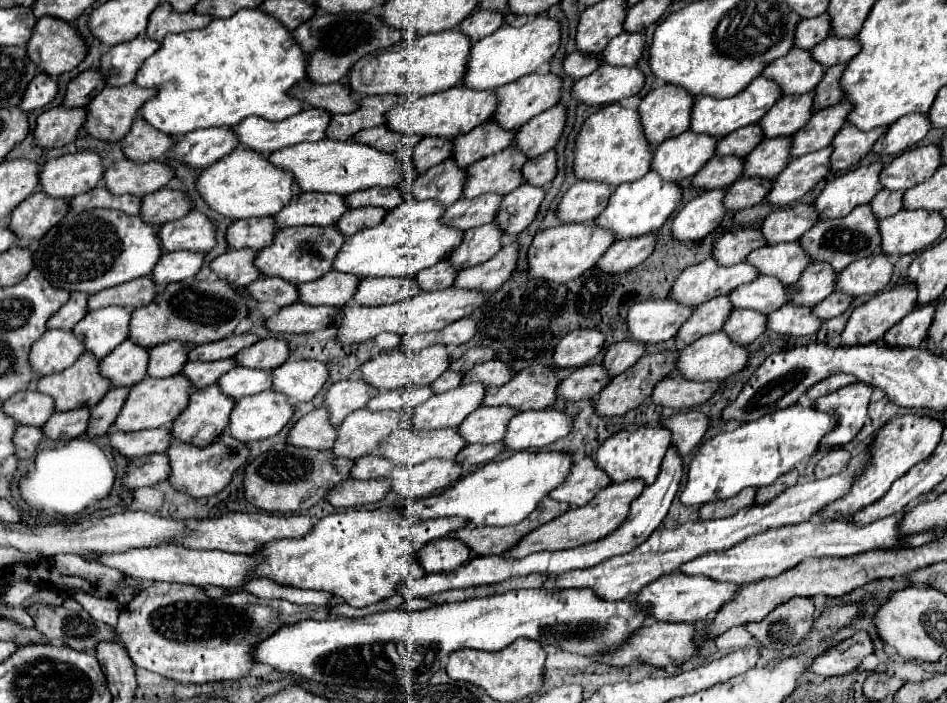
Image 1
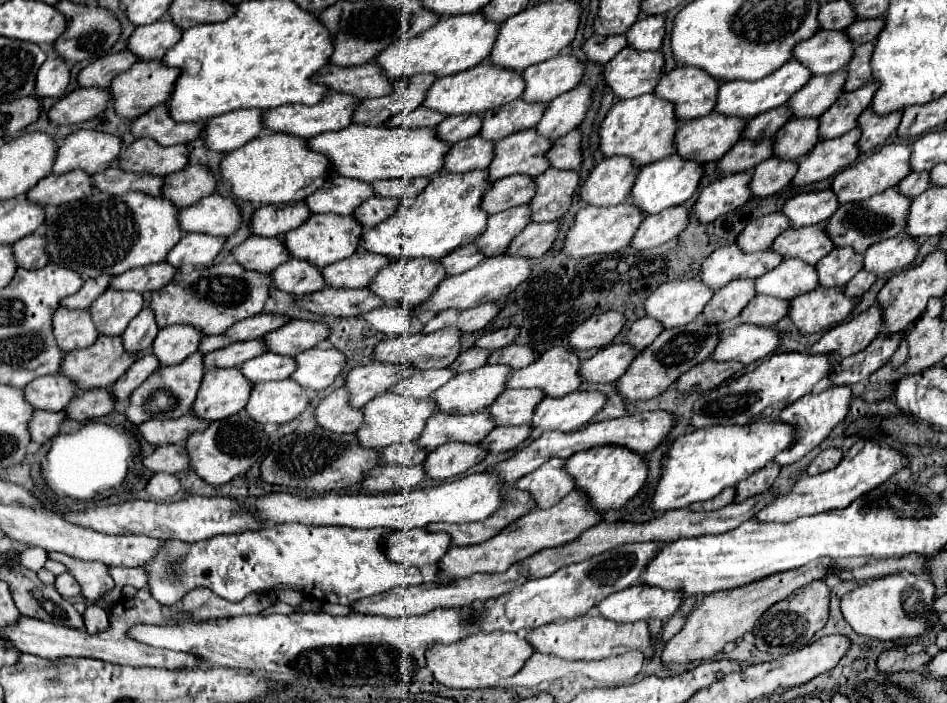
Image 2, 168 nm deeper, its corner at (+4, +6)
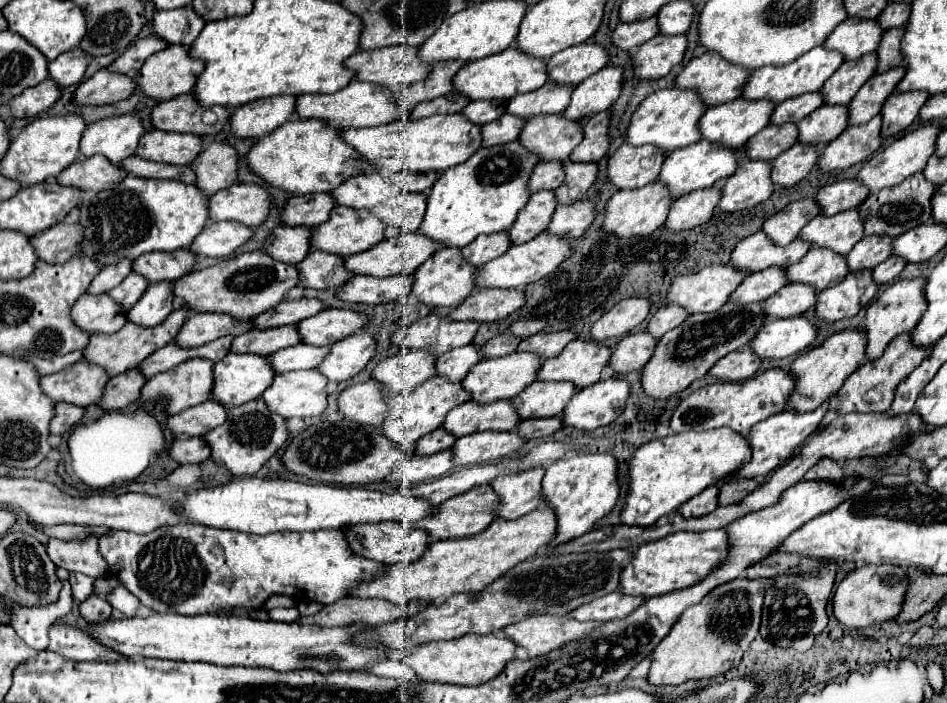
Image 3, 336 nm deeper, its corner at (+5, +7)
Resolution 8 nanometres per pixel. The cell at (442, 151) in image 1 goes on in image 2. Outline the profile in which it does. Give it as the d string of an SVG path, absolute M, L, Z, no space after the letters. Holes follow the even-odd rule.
M452 116L452 118L444 118L436 128L436 136L446 142L446 144L456 144L460 140L466 140L470 136L476 136L480 130L482 122L480 116Z

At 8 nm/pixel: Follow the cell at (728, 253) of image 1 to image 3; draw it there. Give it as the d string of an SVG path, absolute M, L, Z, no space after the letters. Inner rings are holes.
M803 197L789 203L783 211L775 213L763 223L763 231L771 237L775 245L789 245L799 237L801 229L821 213L815 197Z

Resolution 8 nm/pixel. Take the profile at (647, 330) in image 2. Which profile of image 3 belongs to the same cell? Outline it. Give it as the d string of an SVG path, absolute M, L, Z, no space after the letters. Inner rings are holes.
M667 305L667 307L661 307L649 321L649 333L655 335L655 337L661 337L665 335L667 331L671 331L673 327L681 325L685 319L689 317L689 313L685 313L683 307L677 307L677 305Z

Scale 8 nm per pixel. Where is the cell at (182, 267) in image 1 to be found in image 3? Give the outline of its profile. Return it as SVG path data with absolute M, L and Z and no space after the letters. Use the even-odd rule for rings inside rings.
M237 221L207 223L207 227L195 237L191 251L205 257L229 257L237 247L253 237L253 229Z

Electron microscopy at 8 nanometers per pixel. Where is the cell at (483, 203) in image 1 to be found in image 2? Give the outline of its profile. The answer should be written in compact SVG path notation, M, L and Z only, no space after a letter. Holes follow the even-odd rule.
M506 176L502 180L496 180L484 194L480 208L486 214L502 212L506 208L528 204L528 200L534 196L534 184L530 176Z

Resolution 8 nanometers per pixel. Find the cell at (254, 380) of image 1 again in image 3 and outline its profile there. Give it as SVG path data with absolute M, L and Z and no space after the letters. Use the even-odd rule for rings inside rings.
M299 343L287 349L281 349L271 355L271 367L275 373L285 371L297 371L297 369L315 369L325 355L329 353L329 347L313 347L309 343Z

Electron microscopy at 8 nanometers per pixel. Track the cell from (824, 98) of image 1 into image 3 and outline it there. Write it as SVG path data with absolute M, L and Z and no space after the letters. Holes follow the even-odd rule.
M893 27L893 31L887 31L883 35L881 45L877 47L879 53L877 73L885 73L901 63L901 33L905 33L905 27Z

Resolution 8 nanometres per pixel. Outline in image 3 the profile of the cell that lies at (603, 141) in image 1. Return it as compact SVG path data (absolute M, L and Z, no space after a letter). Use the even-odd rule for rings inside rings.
M677 87L657 91L649 95L635 111L633 121L627 127L627 143L631 145L653 143L667 153L679 147L693 145L701 139L701 131L697 131L697 123L705 111L707 107L705 103L701 103L701 99L697 99L697 91L681 91Z

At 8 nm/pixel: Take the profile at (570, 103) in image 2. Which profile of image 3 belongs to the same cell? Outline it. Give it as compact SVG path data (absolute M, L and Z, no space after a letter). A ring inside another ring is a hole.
M607 65L595 75L587 77L573 91L571 103L565 109L567 119L587 119L599 111L607 111L615 99L621 95L623 85L623 69L615 65Z

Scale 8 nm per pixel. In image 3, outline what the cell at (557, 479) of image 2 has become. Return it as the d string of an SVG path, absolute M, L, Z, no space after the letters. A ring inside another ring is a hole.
M533 467L521 473L505 473L499 475L491 487L499 497L499 507L495 517L499 519L517 519L525 513L543 505L541 499L541 479L545 469Z

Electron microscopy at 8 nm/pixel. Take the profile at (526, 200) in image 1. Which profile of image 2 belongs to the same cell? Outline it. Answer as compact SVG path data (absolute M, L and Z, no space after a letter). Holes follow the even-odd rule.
M548 168L534 178L536 194L528 202L532 222L552 222L568 212L570 198L578 188L578 172Z

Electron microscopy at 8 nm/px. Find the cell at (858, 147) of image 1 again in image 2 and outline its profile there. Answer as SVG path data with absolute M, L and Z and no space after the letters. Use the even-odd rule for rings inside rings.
M864 110L858 118L858 128L862 132L860 140L856 144L858 152L864 154L864 152L872 150L874 146L884 144L888 140L888 136L900 124L900 116L902 116L902 112L892 112L890 116L878 116L870 110Z

